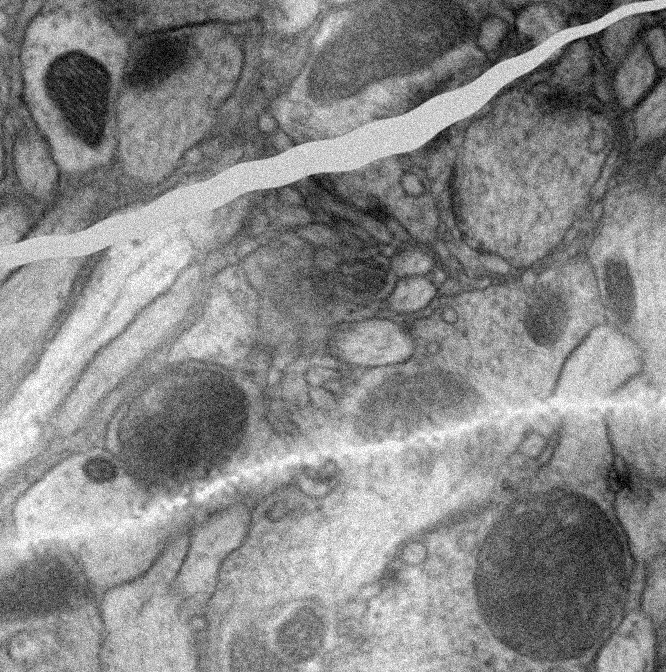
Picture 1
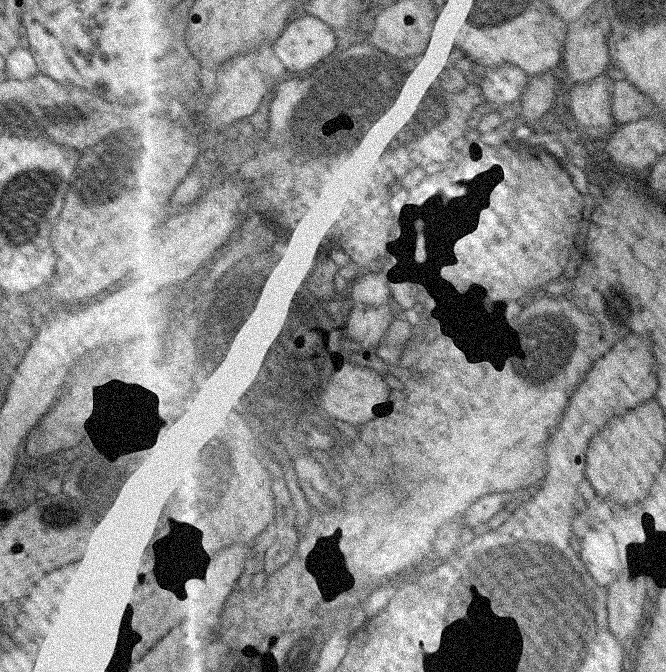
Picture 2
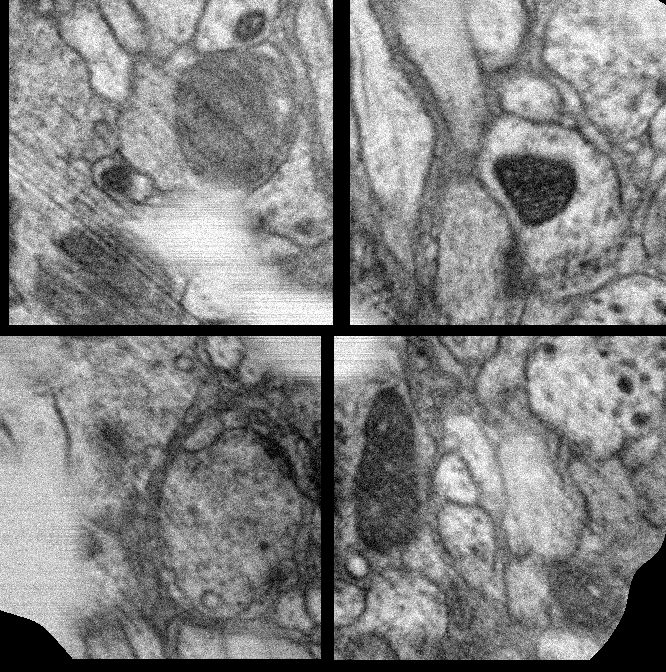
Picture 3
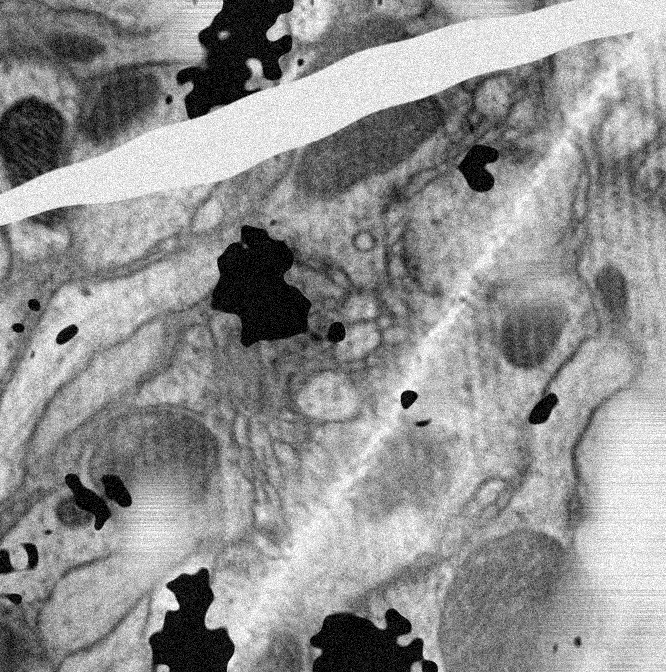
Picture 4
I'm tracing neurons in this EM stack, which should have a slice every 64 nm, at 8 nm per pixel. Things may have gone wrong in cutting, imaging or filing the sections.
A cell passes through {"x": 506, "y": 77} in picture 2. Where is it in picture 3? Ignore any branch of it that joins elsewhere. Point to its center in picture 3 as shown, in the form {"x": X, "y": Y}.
{"x": 340, "y": 604}

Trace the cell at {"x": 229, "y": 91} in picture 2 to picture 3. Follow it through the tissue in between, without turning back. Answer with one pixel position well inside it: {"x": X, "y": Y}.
{"x": 477, "y": 454}

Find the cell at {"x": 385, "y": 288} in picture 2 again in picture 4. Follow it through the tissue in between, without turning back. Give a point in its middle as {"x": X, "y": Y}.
{"x": 362, "y": 308}

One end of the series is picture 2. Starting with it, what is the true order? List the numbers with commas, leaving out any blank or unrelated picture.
2, 4, 1, 3

